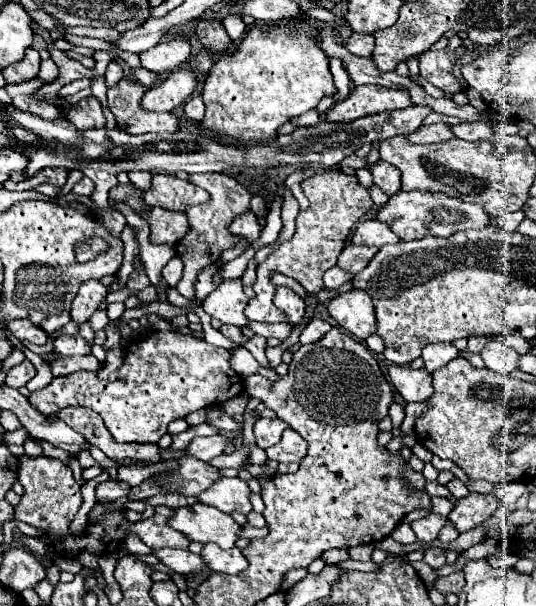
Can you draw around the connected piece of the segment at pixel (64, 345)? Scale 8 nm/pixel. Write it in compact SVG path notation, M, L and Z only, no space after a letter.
M77 333L77 335L61 335L59 339L55 339L55 353L63 355L63 357L71 357L71 355L91 355L91 345Z

